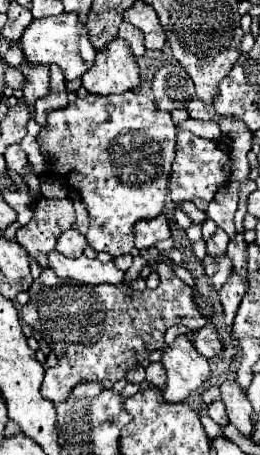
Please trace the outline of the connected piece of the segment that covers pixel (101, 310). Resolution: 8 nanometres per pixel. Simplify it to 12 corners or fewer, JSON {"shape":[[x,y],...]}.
{"shape":[[53,269],[23,321],[59,363],[41,395],[113,387],[173,325],[209,323],[173,269],[157,289],[85,285]]}

